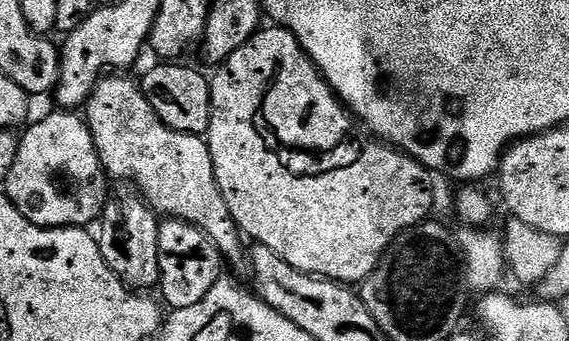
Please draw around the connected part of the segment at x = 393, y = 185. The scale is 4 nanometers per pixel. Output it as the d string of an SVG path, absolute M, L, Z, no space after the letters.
M276 24L266 25L253 34L247 40L247 44L239 48L239 52L235 52L226 62L220 63L216 70L217 75L212 75L209 84L211 120L207 131L207 141L215 168L215 180L219 184L219 192L223 200L227 200L227 208L233 218L233 223L237 225L238 231L246 239L254 238L252 241L256 245L271 248L275 256L279 256L284 262L291 264L291 268L304 274L312 274L315 278L342 284L360 284L367 276L371 276L371 272L375 272L381 258L389 251L389 245L404 230L410 230L412 226L420 226L432 215L429 213L433 210L434 175L425 167L420 166L414 158L402 154L400 150L393 149L392 146L362 129L357 119L349 113L340 98L327 85L325 77L318 72L317 66L307 56L307 52L299 44L297 37L285 27Z

